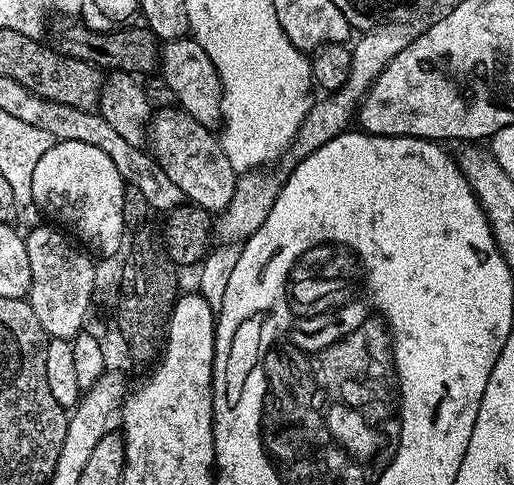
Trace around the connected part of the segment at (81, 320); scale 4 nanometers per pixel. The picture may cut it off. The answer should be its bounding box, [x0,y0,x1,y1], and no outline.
[24,224,97,341]

